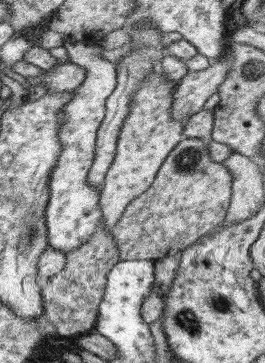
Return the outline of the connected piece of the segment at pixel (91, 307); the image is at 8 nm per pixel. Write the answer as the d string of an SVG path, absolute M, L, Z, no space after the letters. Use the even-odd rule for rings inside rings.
M103 216L92 236L83 245L67 252L65 257L64 268L41 287L41 296L44 315L55 326L55 335L68 338L94 330L108 273L120 261L113 234L107 229Z

